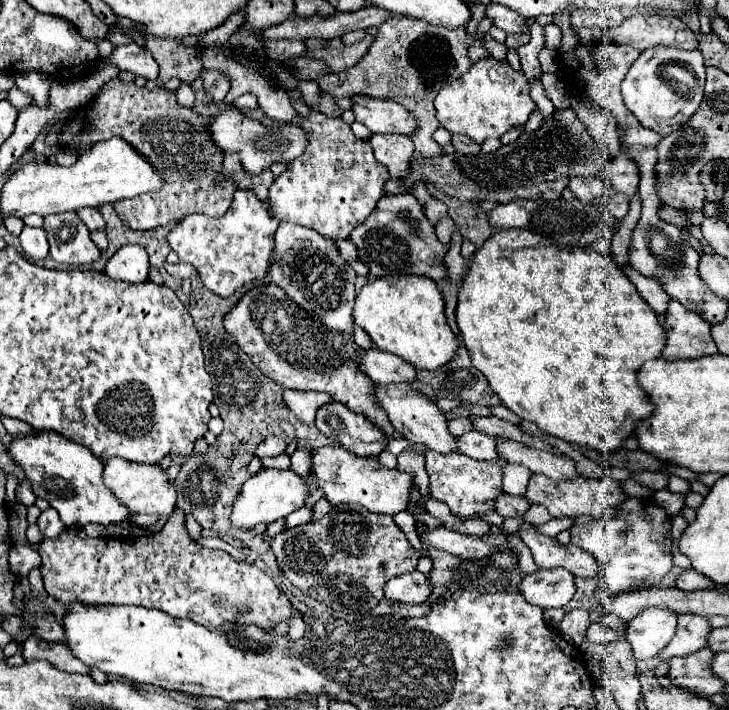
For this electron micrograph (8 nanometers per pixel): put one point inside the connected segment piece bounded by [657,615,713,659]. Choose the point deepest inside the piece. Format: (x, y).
(692, 632)

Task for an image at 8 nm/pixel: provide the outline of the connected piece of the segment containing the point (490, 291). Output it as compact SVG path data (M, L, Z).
M501 229L495 235L491 235L483 247L475 251L469 263L467 277L459 291L459 303L457 303L457 325L461 329L461 337L465 347L471 353L473 367L479 369L493 393L501 399L505 407L509 407L515 415L519 415L523 421L535 423L543 433L559 437L571 445L581 445L587 451L597 451L605 457L617 453L625 439L633 435L635 423L641 419L647 419L653 413L653 403L645 395L645 391L637 383L637 369L649 361L661 357L661 351L665 347L665 331L657 321L657 315L653 309L641 299L633 283L627 279L627 275L613 263L610 255L599 255L591 249L569 249L553 243L551 239L531 233L527 229Z

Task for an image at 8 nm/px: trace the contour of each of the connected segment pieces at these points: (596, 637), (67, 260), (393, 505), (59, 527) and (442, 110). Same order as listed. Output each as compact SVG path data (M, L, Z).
M591 623L589 631L587 631L587 641L591 641L591 643L613 643L621 637L625 637L625 631L615 631L601 623Z
M57 213L45 217L43 229L49 241L49 255L65 265L91 265L101 251L89 237L89 229L75 213Z
M319 447L313 451L313 469L315 481L319 489L323 489L323 497L331 505L339 503L357 503L363 505L371 513L395 515L409 507L409 493L415 487L415 479L409 471L387 469L375 457L357 457L345 447Z
M49 507L47 511L43 511L39 515L39 523L37 525L39 525L39 529L41 529L45 539L55 539L65 529L65 525L61 523L61 519L59 519L57 511L53 511L53 507Z
M481 59L465 75L439 91L435 109L439 123L449 133L461 133L475 143L483 143L489 137L501 137L505 131L525 125L535 103L529 97L529 83L521 71L513 71L507 61Z

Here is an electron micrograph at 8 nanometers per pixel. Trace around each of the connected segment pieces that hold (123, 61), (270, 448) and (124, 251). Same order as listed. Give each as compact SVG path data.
M135 43L115 47L115 51L103 61L115 63L121 71L133 71L135 75L143 75L149 81L157 81L157 77L159 77L159 65L151 57L149 49L147 47L139 47Z
M267 437L265 441L261 441L261 443L257 445L255 455L261 457L261 459L263 459L263 457L273 457L273 455L283 453L285 447L287 447L285 439L281 439L281 437Z
M141 245L121 247L107 263L105 273L127 283L141 283L149 277L149 255Z

